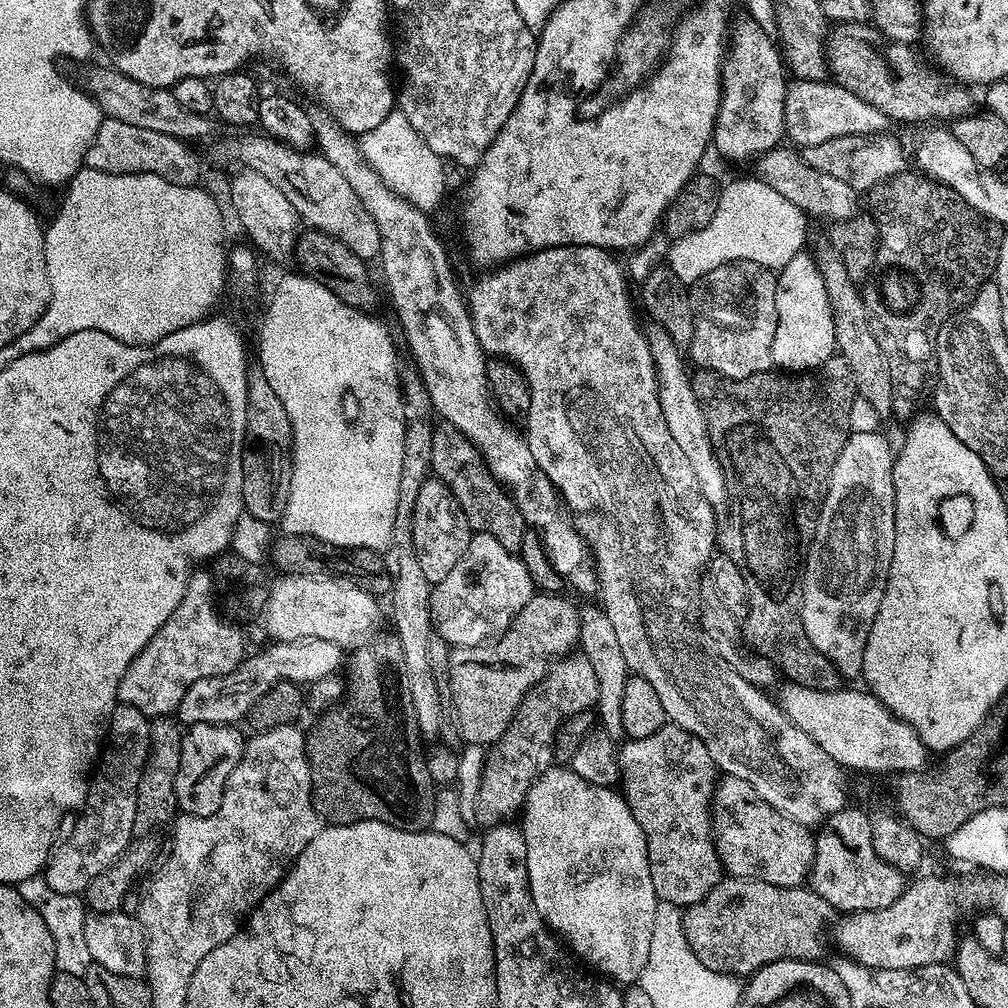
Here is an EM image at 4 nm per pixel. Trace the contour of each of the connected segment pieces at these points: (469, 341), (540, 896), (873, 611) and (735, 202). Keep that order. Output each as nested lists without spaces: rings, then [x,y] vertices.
[[[321,115],[319,119],[315,121],[319,155],[324,156],[326,162],[330,162],[330,166],[335,166],[342,174],[342,178],[346,178],[346,182],[350,182],[354,194],[362,198],[362,206],[366,206],[370,218],[374,218],[374,226],[378,226],[380,235],[378,263],[384,271],[384,280],[388,283],[388,290],[392,294],[392,308],[396,311],[396,318],[408,338],[412,356],[416,359],[414,366],[426,382],[433,413],[437,417],[440,416],[439,419],[443,423],[453,424],[459,432],[466,434],[468,441],[480,451],[480,457],[486,462],[490,474],[499,484],[508,480],[507,491],[516,488],[516,496],[520,496],[524,512],[548,512],[548,504],[552,504],[552,493],[556,488],[554,485],[548,488],[550,478],[546,478],[538,462],[534,462],[534,454],[530,454],[527,435],[521,429],[519,432],[515,428],[516,424],[500,411],[493,399],[492,389],[489,388],[487,380],[488,360],[484,347],[474,334],[466,296],[460,293],[460,288],[452,277],[452,268],[448,265],[448,252],[444,249],[443,242],[436,237],[436,232],[428,221],[429,217],[423,210],[416,209],[410,202],[398,197],[384,184],[382,178],[363,158],[360,141],[353,133],[338,126],[329,116]]]
[[[553,766],[542,773],[527,792],[523,816],[526,870],[538,914],[585,965],[593,964],[597,973],[617,985],[635,985],[644,973],[646,958],[650,958],[650,934],[654,934],[658,901],[654,882],[650,882],[646,838],[623,795],[613,787],[586,782],[574,774],[571,767]]]
[[[883,431],[853,432],[849,436],[846,446],[842,446],[842,454],[838,454],[838,462],[834,462],[834,470],[828,482],[828,497],[824,499],[824,505],[820,511],[820,517],[816,523],[816,533],[812,544],[808,547],[808,557],[804,559],[802,577],[800,580],[800,621],[806,630],[806,638],[818,646],[822,654],[838,670],[838,674],[845,681],[857,680],[862,676],[862,654],[866,650],[866,638],[870,634],[870,626],[874,626],[874,618],[878,614],[878,606],[882,606],[882,594],[886,590],[886,578],[890,574],[890,562],[894,558],[894,522],[896,521],[896,499],[894,498],[894,474],[892,462],[894,448],[888,445],[888,440],[883,436]]]
[[[750,176],[734,180],[721,189],[719,204],[726,206],[726,216],[730,222],[730,246],[726,246],[726,254],[722,256],[708,256],[704,268],[676,268],[673,272],[684,284],[694,284],[718,266],[729,264],[731,261],[752,261],[764,268],[779,270],[784,268],[794,254],[804,247],[806,238],[807,213],[800,207],[779,194],[776,190],[766,186],[759,177]]]

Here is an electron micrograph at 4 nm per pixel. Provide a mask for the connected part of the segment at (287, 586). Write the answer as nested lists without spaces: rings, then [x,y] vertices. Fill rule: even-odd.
[[[284,574],[276,579],[271,581],[268,601],[262,609],[264,624],[273,641],[326,638],[326,642],[334,642],[334,646],[356,650],[371,637],[368,635],[376,624],[378,600],[358,585],[342,580],[339,576]]]

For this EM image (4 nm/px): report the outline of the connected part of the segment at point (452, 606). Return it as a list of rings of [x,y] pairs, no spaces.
[[[473,532],[472,541],[466,546],[466,554],[442,578],[442,582],[432,585],[430,594],[430,618],[435,635],[442,637],[450,646],[458,648],[473,648],[479,644],[486,644],[502,635],[509,626],[512,625],[512,619],[530,602],[534,594],[534,587],[526,572],[526,566],[523,565],[519,555],[510,553],[498,538],[490,538],[490,534]]]

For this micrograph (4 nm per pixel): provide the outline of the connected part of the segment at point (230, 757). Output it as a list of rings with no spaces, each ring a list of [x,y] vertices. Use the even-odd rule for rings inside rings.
[[[189,724],[181,742],[181,761],[174,778],[176,807],[185,816],[209,816],[222,806],[222,794],[244,753],[246,736],[231,724]]]

